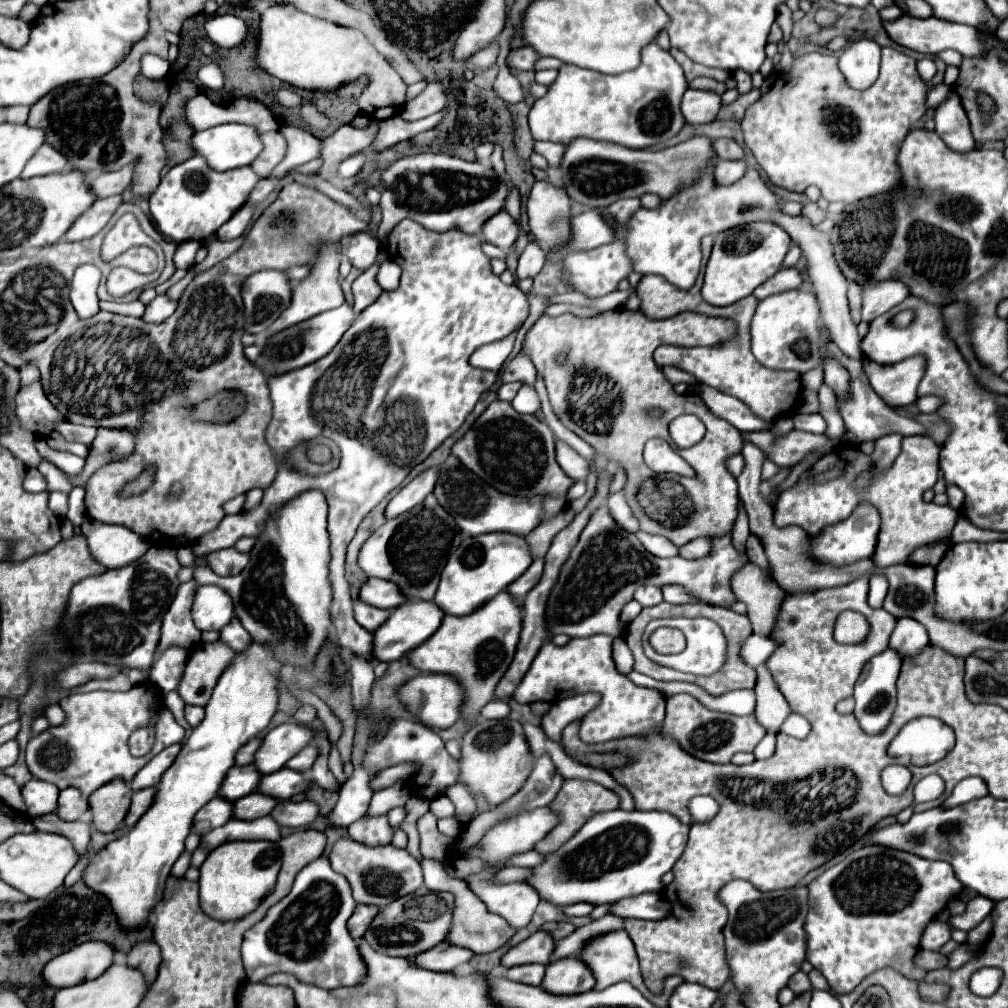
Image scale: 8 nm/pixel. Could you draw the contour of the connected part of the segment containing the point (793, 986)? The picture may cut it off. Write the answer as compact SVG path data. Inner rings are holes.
M801 970L791 977L787 986L795 994L801 994L803 992L812 990L808 975Z

